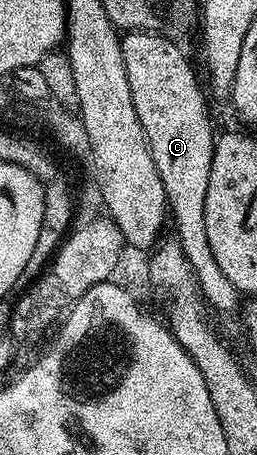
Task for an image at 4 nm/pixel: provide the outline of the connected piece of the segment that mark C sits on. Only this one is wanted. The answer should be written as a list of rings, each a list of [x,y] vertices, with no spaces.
[[[135,29],[133,31],[127,32],[125,36],[122,37],[122,54],[124,55],[124,71],[128,71],[128,87],[132,91],[132,107],[136,107],[136,115],[140,119],[140,127],[144,131],[144,135],[146,136],[146,142],[148,143],[148,147],[150,148],[150,154],[152,155],[152,163],[156,163],[156,171],[160,175],[160,183],[164,183],[164,191],[166,192],[166,203],[168,206],[168,213],[169,216],[172,218],[172,227],[174,225],[175,229],[178,231],[176,233],[176,240],[180,243],[182,250],[184,251],[184,255],[188,255],[188,263],[192,263],[192,269],[194,271],[194,274],[196,275],[196,279],[200,283],[200,287],[202,288],[202,295],[206,299],[206,304],[209,306],[211,310],[215,314],[218,313],[234,313],[237,314],[240,309],[240,301],[238,305],[238,300],[240,300],[240,294],[238,292],[238,289],[228,280],[228,275],[224,275],[224,271],[220,271],[220,267],[218,264],[216,264],[216,255],[212,255],[212,247],[208,247],[208,227],[204,223],[204,199],[208,199],[208,179],[210,178],[210,172],[212,171],[212,159],[214,158],[214,142],[216,140],[216,132],[214,133],[214,121],[212,118],[210,118],[210,109],[208,106],[206,106],[206,97],[207,94],[204,92],[202,94],[202,89],[200,86],[198,86],[198,77],[196,74],[194,74],[194,69],[192,66],[190,66],[190,61],[188,58],[185,57],[184,54],[182,54],[182,48],[183,46],[179,44],[179,42],[170,40],[169,37],[161,37],[159,33],[145,33],[144,31],[140,31],[139,29]]]

